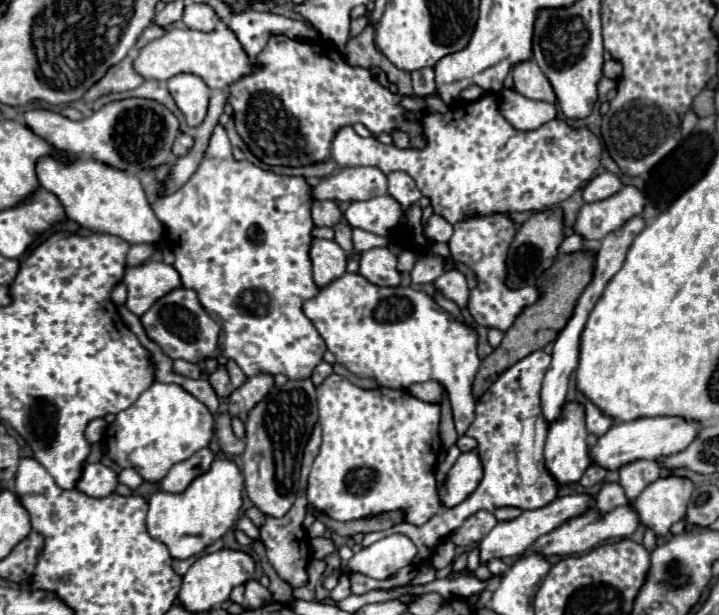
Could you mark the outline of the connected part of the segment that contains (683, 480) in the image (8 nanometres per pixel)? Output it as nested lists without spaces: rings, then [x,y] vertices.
[[[669,475],[669,477],[659,477],[657,481],[649,483],[641,495],[635,499],[635,509],[641,517],[641,523],[649,529],[655,531],[655,535],[667,535],[669,527],[677,521],[681,521],[685,517],[687,511],[687,503],[689,497],[693,493],[693,481],[689,477],[681,477],[681,475]]]

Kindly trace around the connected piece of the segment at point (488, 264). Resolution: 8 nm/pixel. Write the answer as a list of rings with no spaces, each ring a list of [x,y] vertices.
[[[491,215],[491,217],[471,217],[467,221],[455,223],[455,233],[449,239],[451,259],[461,261],[477,275],[477,289],[469,293],[467,309],[479,325],[497,327],[507,331],[515,317],[523,311],[523,307],[531,305],[537,299],[535,287],[521,287],[511,291],[505,287],[505,255],[509,243],[515,235],[515,223],[507,215]]]

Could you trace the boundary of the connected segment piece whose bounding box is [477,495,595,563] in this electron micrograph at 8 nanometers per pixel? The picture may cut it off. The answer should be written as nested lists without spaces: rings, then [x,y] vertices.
[[[567,495],[567,497],[557,497],[553,503],[541,507],[541,509],[533,509],[533,511],[523,511],[517,519],[511,521],[501,521],[497,523],[491,533],[479,541],[477,549],[479,549],[479,559],[481,563],[487,563],[493,557],[511,557],[511,555],[523,555],[541,535],[549,533],[551,529],[555,529],[557,525],[561,525],[563,521],[567,521],[569,517],[581,515],[585,513],[589,507],[593,507],[595,499],[589,495]]]

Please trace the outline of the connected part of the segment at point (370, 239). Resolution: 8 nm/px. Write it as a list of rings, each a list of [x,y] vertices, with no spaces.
[[[353,229],[353,245],[359,253],[367,251],[367,249],[373,249],[373,247],[385,247],[387,243],[389,243],[387,237],[379,237],[379,235],[367,233],[363,229]]]

